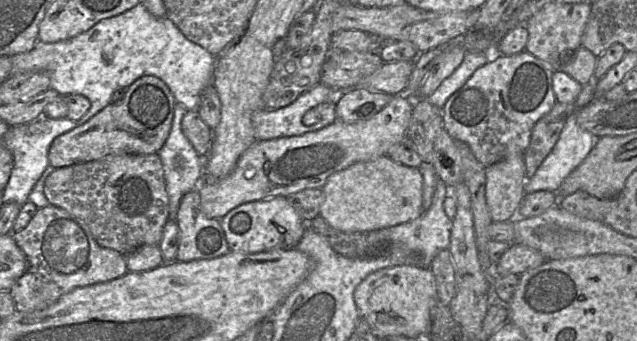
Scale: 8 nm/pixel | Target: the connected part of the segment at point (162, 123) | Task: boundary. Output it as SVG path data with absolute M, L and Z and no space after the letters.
M142 76L127 88L122 100L111 102L84 124L55 138L49 149L49 165L61 168L118 154L157 154L170 134L176 104L163 80Z

